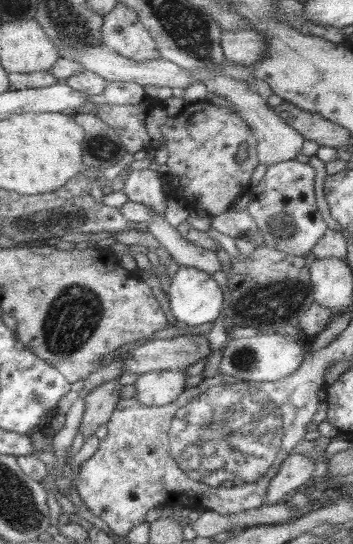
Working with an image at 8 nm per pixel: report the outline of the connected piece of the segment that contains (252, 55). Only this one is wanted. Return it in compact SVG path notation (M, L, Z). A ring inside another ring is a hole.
M248 28L224 31L222 44L229 60L239 64L254 64L267 51L267 38Z

